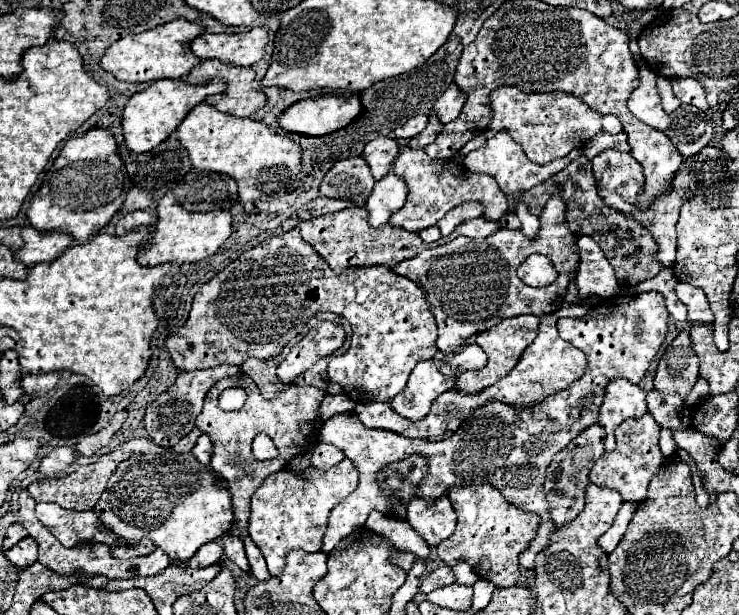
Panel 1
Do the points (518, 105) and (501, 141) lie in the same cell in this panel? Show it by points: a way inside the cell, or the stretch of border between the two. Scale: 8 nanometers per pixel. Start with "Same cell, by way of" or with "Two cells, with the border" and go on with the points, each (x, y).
Two cells, with the border (491, 133), (507, 129), (513, 136), (513, 139), (523, 146), (525, 155), (531, 161), (539, 165), (553, 161)

